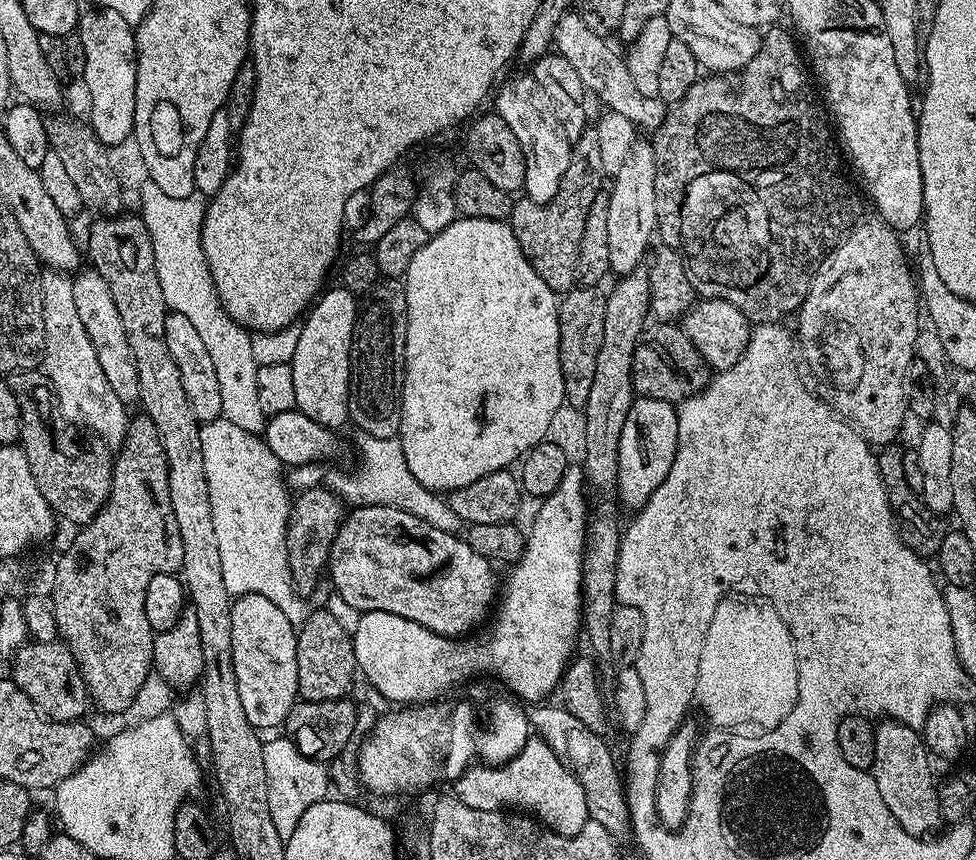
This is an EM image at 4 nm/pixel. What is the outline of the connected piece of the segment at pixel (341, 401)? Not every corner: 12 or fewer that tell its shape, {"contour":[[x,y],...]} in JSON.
{"contour":[[327,289],[290,363],[297,411],[348,424],[355,293]]}

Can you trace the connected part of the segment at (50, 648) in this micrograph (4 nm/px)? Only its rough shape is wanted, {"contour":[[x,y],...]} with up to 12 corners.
{"contour":[[29,642],[10,679],[49,720],[80,722],[88,687],[63,642]]}

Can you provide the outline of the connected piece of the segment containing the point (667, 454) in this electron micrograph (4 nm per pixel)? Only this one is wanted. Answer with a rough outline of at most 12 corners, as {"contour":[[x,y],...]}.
{"contour":[[633,399],[618,442],[618,500],[638,510],[678,450],[677,405]]}

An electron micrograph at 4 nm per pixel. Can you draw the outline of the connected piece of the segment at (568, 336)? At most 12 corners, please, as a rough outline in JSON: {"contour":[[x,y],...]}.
{"contour":[[576,286],[560,305],[564,398],[590,398],[606,330],[605,293]]}

